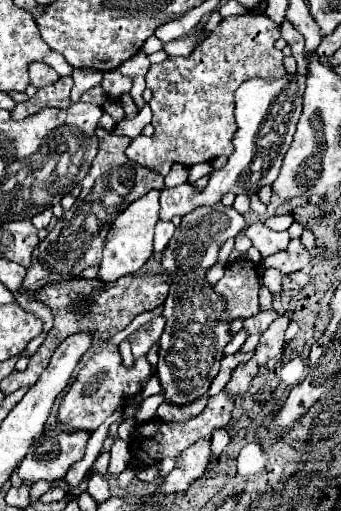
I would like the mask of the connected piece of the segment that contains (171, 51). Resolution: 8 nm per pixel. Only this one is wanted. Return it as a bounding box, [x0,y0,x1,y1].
[163,34,199,56]

